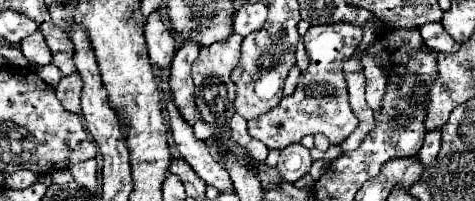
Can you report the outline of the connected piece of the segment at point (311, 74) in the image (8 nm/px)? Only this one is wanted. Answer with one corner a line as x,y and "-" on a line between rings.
324,24
324,26
310,26
310,30
306,32
304,36
304,42
306,42
306,54
310,58
310,64
308,68
300,74
298,78
298,84
296,84
296,90
294,94
290,96
284,96
280,100
280,104
276,108
272,108
270,112
262,114
260,118
254,118
248,122
248,134
252,138
258,138
266,144
266,148
270,150
282,150
286,148
288,144
296,144
300,142
304,136
308,134
326,134
328,140
332,144
342,144
352,132
354,128
358,126
358,118
354,116
352,108
350,108
350,102
348,102
348,92
346,92
346,80
344,80
344,72
342,72
342,62
354,54
358,42
362,40
362,28
354,28
350,24

